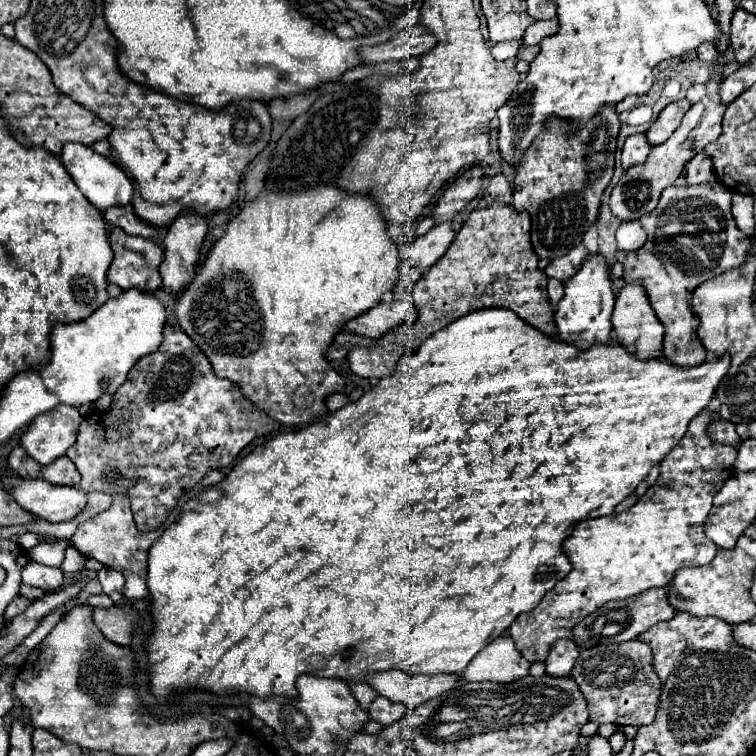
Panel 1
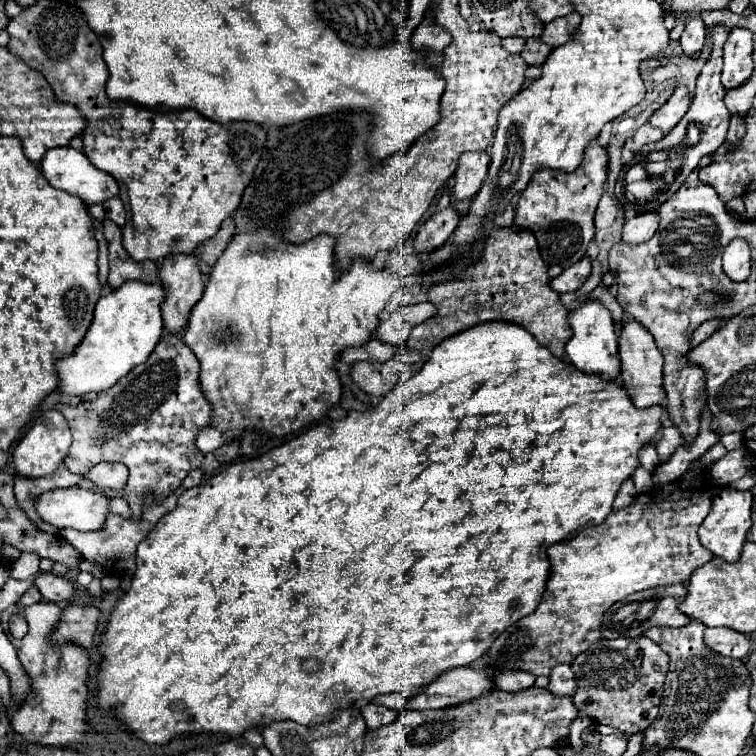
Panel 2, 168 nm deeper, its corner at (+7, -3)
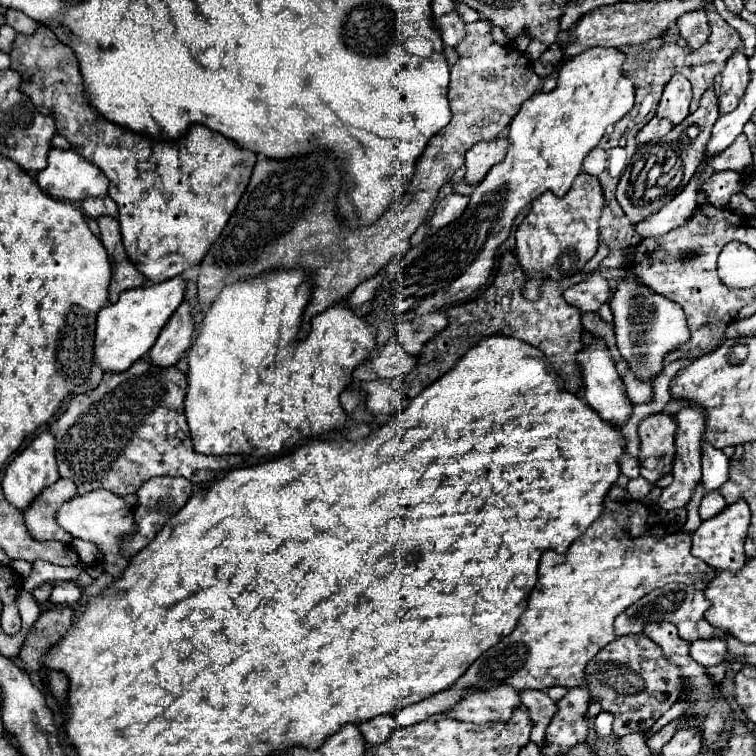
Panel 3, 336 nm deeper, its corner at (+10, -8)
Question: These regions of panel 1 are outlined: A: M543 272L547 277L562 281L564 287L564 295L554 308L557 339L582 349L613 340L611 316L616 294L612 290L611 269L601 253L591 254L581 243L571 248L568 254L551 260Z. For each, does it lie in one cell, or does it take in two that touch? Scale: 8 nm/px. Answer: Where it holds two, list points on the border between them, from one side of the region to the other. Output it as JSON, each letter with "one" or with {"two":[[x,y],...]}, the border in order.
{"A":{"two":[[589,253],[579,263],[579,268],[570,277],[562,281]]}}

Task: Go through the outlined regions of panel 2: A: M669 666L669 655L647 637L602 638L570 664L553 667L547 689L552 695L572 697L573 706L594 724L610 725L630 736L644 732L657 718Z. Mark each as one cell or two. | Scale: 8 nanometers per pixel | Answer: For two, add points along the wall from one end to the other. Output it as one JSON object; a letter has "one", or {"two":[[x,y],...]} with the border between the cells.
{"A":{"two":[[570,664],[569,666],[577,685],[572,698]]}}

